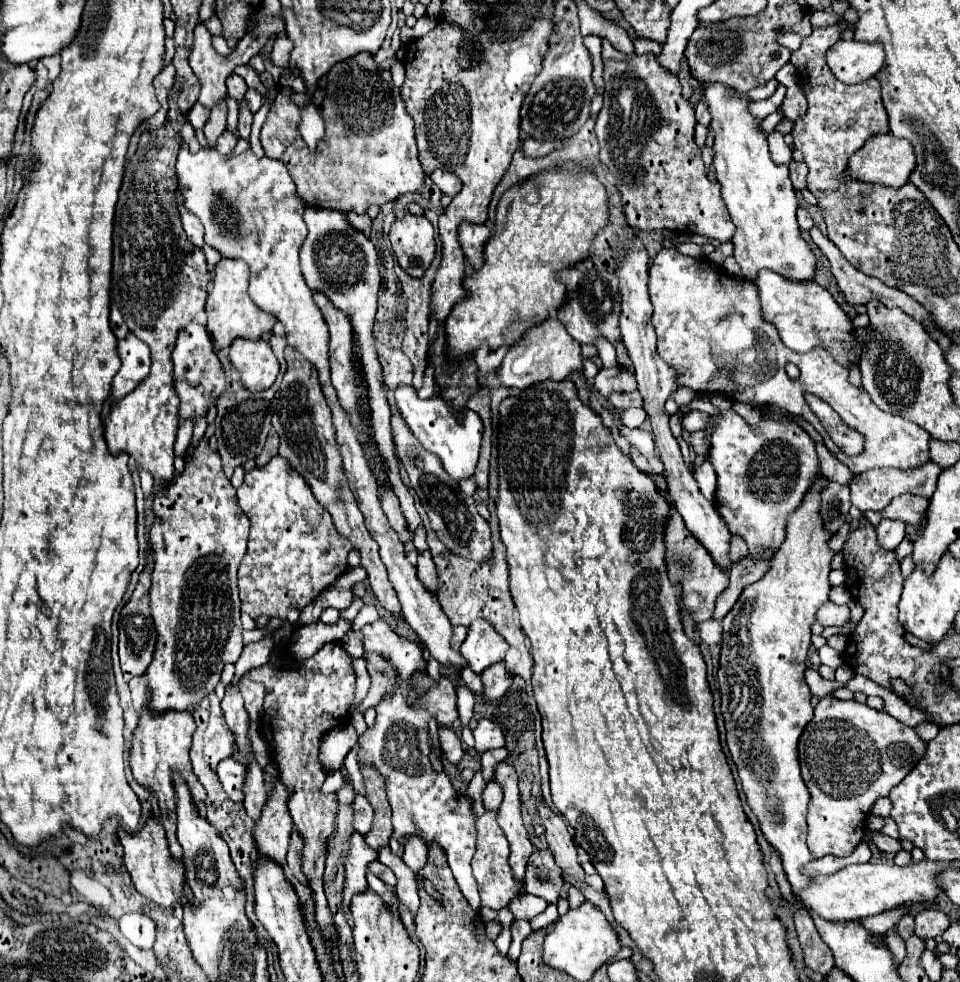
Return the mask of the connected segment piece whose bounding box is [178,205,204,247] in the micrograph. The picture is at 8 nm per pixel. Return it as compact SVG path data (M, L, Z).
M179 205L178 210L185 233L188 233L188 239L192 241L192 245L202 247L204 245L204 228L196 221L196 217L192 217L189 211L186 211L184 205Z

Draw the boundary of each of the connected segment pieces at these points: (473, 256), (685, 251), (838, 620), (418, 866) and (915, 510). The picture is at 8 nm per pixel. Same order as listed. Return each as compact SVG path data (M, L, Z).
M462 221L458 227L458 241L464 251L464 259L470 263L472 269L480 269L482 247L484 241L490 237L490 229L486 225L476 225L470 221Z
M680 243L676 245L676 249L682 253L682 255L690 255L690 257L696 257L700 259L704 253L702 253L702 247L696 245L696 243Z
M828 601L828 605L820 607L816 617L824 627L828 627L828 625L838 627L838 625L846 625L850 621L850 609L846 605L834 605Z
M410 837L404 845L402 861L412 871L422 871L426 865L426 853L428 853L428 845L424 845L424 841L420 841L420 837Z
M902 495L900 501L898 497L892 499L888 509L882 511L882 517L898 519L898 521L904 521L906 525L918 525L924 519L926 509L928 509L928 497Z

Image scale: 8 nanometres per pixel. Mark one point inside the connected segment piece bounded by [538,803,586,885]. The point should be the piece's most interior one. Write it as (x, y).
(557, 834)

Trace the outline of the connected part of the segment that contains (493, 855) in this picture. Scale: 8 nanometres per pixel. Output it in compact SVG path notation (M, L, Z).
M486 811L478 821L476 821L476 831L478 831L478 841L476 841L476 853L472 859L472 871L480 889L480 897L482 897L482 905L480 907L488 907L488 909L502 909L506 907L514 897L516 897L516 889L522 891L520 885L516 885L516 881L512 879L512 869L508 865L508 843L504 837L504 831L500 829L500 825L496 823L496 811Z

